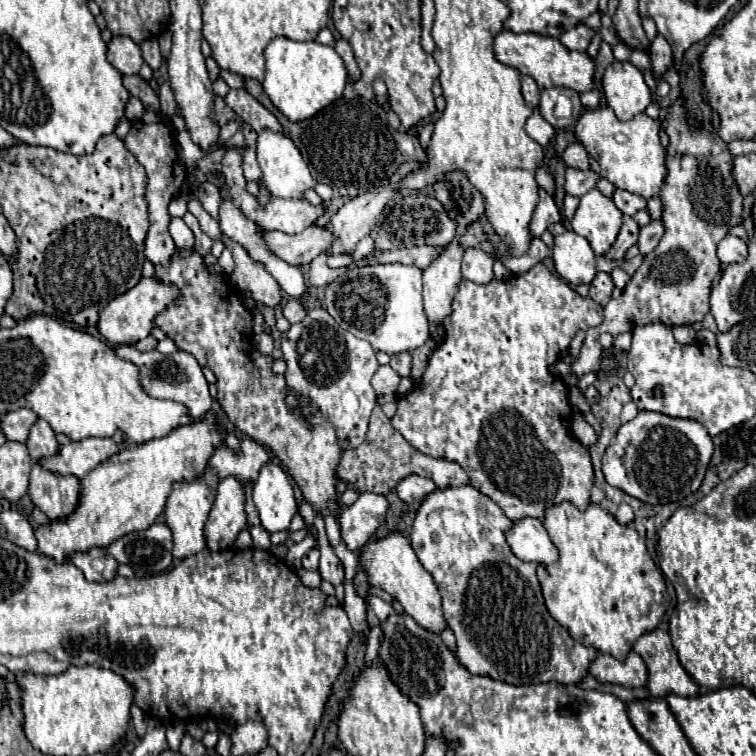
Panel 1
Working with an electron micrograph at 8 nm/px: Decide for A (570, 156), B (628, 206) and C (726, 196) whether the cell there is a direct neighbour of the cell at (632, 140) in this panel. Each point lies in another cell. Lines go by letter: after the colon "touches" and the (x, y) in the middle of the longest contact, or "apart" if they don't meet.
A: touches (583, 147)
B: touches (633, 193)
C: touches (666, 174)

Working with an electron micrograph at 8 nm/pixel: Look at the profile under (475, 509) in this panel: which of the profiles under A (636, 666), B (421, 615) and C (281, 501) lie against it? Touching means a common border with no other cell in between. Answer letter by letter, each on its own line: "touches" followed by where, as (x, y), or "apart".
A: touches (591, 661)
B: touches (432, 579)
C: apart

